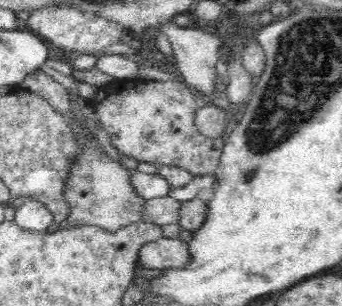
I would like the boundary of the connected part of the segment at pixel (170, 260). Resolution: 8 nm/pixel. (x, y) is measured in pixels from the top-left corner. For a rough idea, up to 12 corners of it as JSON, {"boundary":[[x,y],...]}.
{"boundary":[[168,237],[142,245],[138,265],[150,271],[182,268],[184,241]]}

